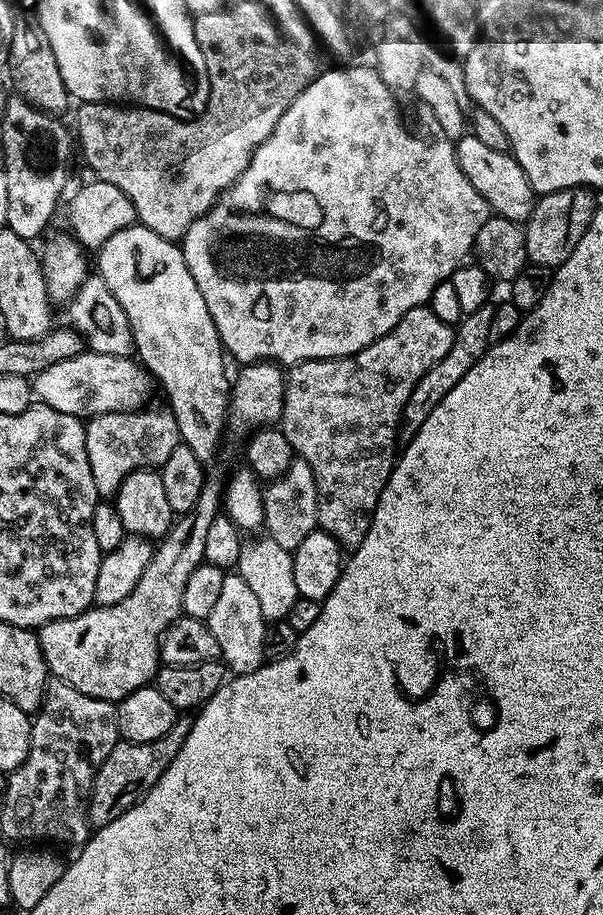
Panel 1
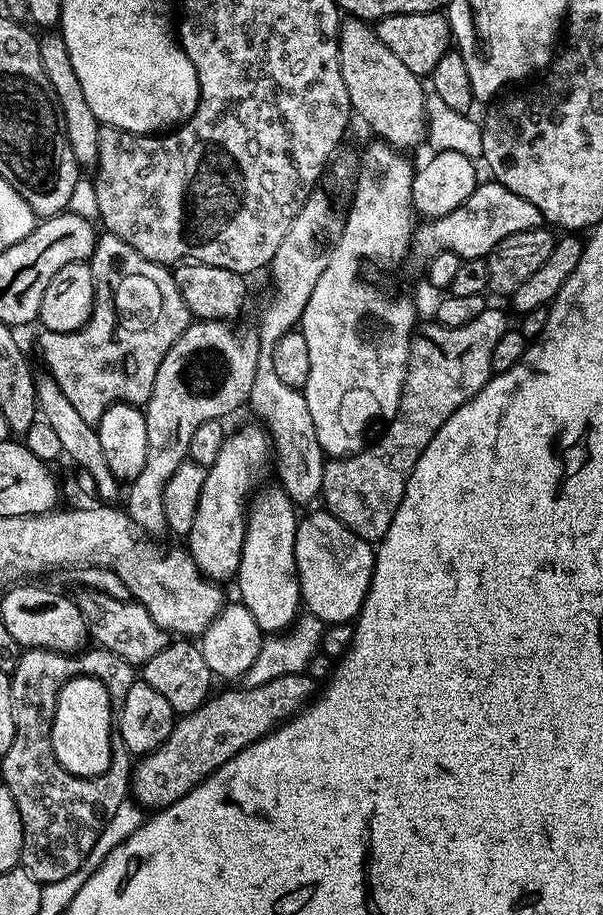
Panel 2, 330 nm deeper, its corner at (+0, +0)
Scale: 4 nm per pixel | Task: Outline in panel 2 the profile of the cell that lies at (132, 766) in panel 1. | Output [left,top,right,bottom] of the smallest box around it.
[130,671,318,810]

